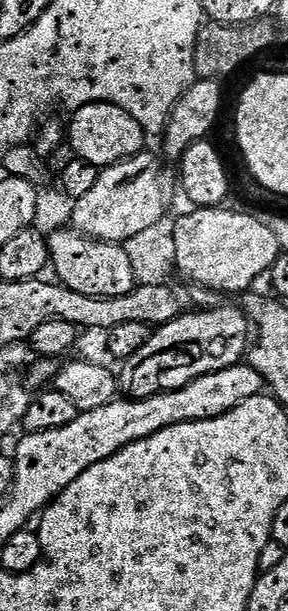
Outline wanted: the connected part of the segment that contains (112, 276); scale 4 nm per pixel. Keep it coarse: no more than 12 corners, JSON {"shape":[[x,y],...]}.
{"shape":[[49,233],[57,283],[92,298],[136,287],[123,245]]}

